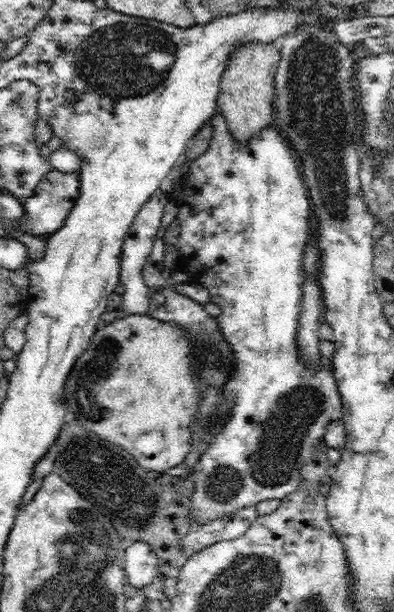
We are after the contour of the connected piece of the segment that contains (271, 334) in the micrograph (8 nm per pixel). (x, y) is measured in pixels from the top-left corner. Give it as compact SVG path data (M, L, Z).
M215 111L209 122L214 129L212 142L202 156L191 162L189 172L185 176L186 180L183 182L183 188L181 188L181 196L183 196L185 202L181 204L181 230L178 240L182 255L191 258L190 264L184 268L189 274L190 281L203 283L205 289L209 291L210 302L220 307L220 314L216 318L220 331L233 351L236 371L224 386L225 397L229 401L233 401L233 407L230 408L226 423L221 432L213 439L212 445L209 445L209 448L194 464L195 476L192 478L194 493L192 496L192 511L190 512L194 526L209 522L209 520L219 518L219 516L225 516L225 514L231 514L235 510L247 508L247 506L256 506L259 502L268 498L281 499L285 498L287 494L291 494L301 482L299 470L301 470L303 464L307 464L311 459L315 443L324 438L329 422L342 418L343 410L341 393L333 371L327 369L320 362L314 369L305 369L305 365L299 359L299 351L297 351L297 322L299 322L301 302L303 302L301 286L303 286L303 280L305 280L305 277L303 277L304 250L307 246L307 238L309 238L309 216L313 215L313 207L310 205L311 201L303 180L301 166L297 162L295 154L293 154L293 147L283 136L281 130L277 130L274 123L263 128L260 134L251 138L247 144L240 144L234 139L227 127L227 120L220 112Z

